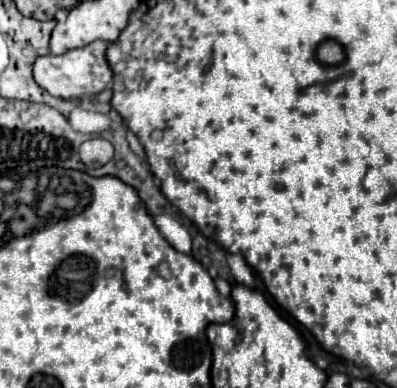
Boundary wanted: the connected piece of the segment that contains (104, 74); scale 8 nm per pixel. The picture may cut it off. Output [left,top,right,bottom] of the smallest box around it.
[33,41,113,99]

